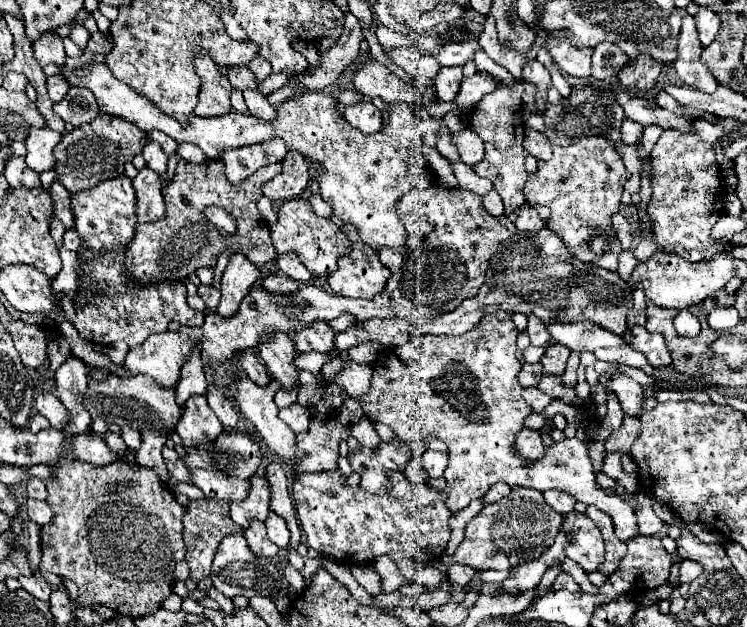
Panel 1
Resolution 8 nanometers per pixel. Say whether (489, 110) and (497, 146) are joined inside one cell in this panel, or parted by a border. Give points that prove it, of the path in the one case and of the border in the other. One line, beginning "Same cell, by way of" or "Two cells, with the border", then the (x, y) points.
Same cell, by way of (503, 134)

